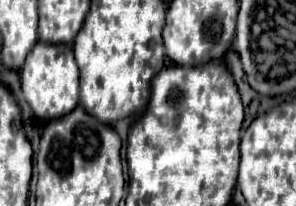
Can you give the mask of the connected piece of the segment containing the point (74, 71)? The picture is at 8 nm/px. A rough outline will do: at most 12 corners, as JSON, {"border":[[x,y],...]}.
{"border":[[37,40],[21,88],[37,118],[79,104],[71,46]]}

